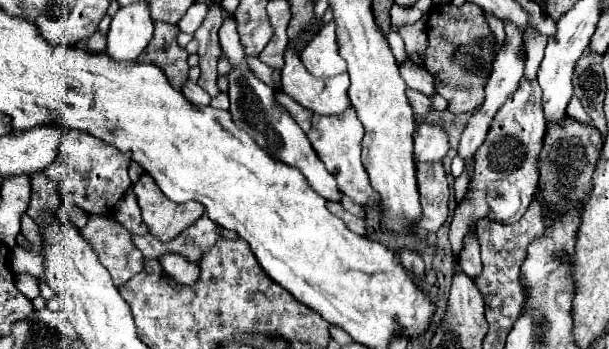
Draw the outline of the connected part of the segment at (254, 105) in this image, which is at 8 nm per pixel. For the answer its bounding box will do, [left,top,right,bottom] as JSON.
[218,16,340,200]

